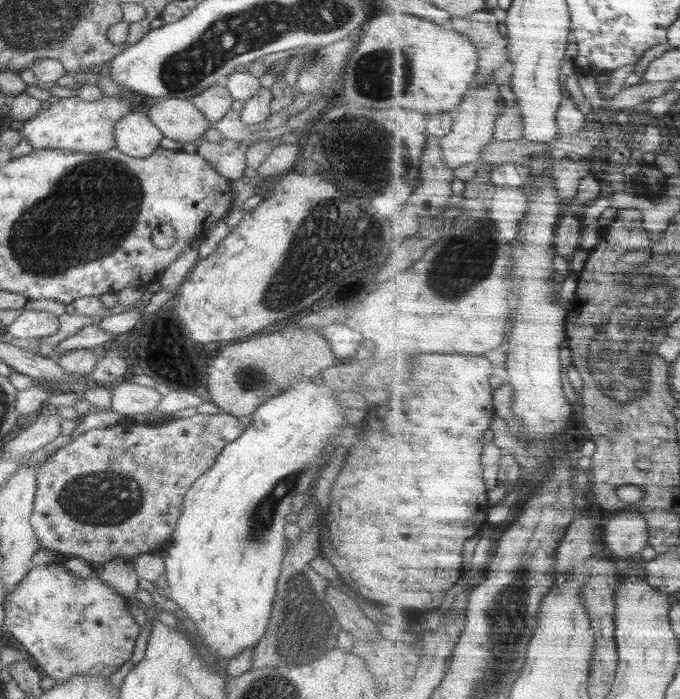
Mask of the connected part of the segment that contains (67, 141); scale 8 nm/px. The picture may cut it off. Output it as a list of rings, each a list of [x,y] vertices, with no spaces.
[[[104,96],[96,102],[87,102],[78,97],[53,100],[50,108],[41,109],[34,118],[23,121],[20,133],[30,142],[33,150],[50,149],[98,154],[116,146],[114,125],[130,111],[130,103],[124,96],[120,99]]]

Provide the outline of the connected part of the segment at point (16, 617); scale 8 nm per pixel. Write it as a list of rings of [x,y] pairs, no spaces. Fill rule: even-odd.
[[[48,562],[32,567],[26,577],[5,596],[3,633],[11,635],[24,646],[26,654],[34,657],[44,676],[51,676],[64,682],[72,676],[106,676],[114,674],[132,658],[136,638],[143,629],[128,612],[129,602],[118,595],[114,587],[108,585],[95,574],[91,578],[78,578],[68,572],[58,562]]]

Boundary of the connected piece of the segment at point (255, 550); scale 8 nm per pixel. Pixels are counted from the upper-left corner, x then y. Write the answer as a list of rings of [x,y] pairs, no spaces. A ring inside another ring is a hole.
[[[319,378],[300,380],[282,394],[258,405],[244,433],[228,444],[216,463],[185,494],[182,513],[166,546],[165,566],[168,597],[198,630],[200,642],[224,660],[232,660],[244,648],[254,648],[267,630],[272,602],[277,595],[280,563],[284,559],[286,515],[290,514],[295,494],[304,493],[326,467],[334,436],[345,426],[348,407],[340,404],[330,386]]]

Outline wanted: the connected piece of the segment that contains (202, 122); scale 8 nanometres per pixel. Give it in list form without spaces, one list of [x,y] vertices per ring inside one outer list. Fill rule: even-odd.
[[[162,98],[148,110],[147,115],[164,137],[182,144],[197,144],[205,138],[206,130],[213,126],[190,100]]]

